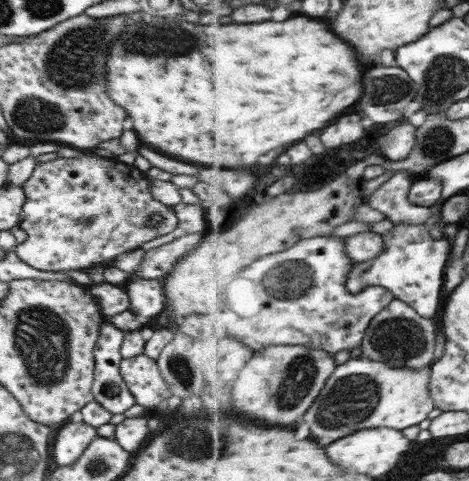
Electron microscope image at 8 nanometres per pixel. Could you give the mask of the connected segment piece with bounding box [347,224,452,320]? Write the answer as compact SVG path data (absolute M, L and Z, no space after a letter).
M395 224L385 235L384 252L372 261L355 263L347 287L358 294L369 286L390 289L398 299L416 307L421 315L441 319L448 298L444 294L447 268L451 264L452 241L435 240L423 224Z

